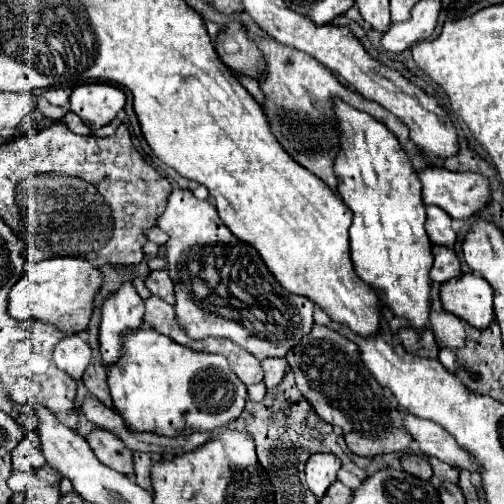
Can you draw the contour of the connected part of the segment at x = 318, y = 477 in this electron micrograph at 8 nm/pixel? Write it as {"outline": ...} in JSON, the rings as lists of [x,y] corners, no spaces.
{"outline":[[[311,454],[305,466],[305,474],[307,474],[307,484],[309,490],[321,498],[327,488],[335,482],[337,478],[337,470],[341,468],[341,460],[335,454]]]}

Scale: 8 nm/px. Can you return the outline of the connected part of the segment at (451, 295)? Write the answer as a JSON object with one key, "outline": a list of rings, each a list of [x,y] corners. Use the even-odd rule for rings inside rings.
{"outline":[[[461,274],[441,284],[443,308],[475,328],[487,328],[493,322],[493,290],[479,274]]]}

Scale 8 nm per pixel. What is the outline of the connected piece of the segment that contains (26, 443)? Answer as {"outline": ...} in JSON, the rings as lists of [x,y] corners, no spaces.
{"outline":[[[25,432],[25,438],[13,450],[13,468],[17,470],[39,470],[43,466],[43,450],[35,432]]]}

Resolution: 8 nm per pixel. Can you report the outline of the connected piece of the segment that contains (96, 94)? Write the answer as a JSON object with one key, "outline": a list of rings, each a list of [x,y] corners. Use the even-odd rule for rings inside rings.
{"outline":[[[89,82],[73,88],[69,108],[89,128],[109,124],[125,106],[125,92],[107,82]]]}

